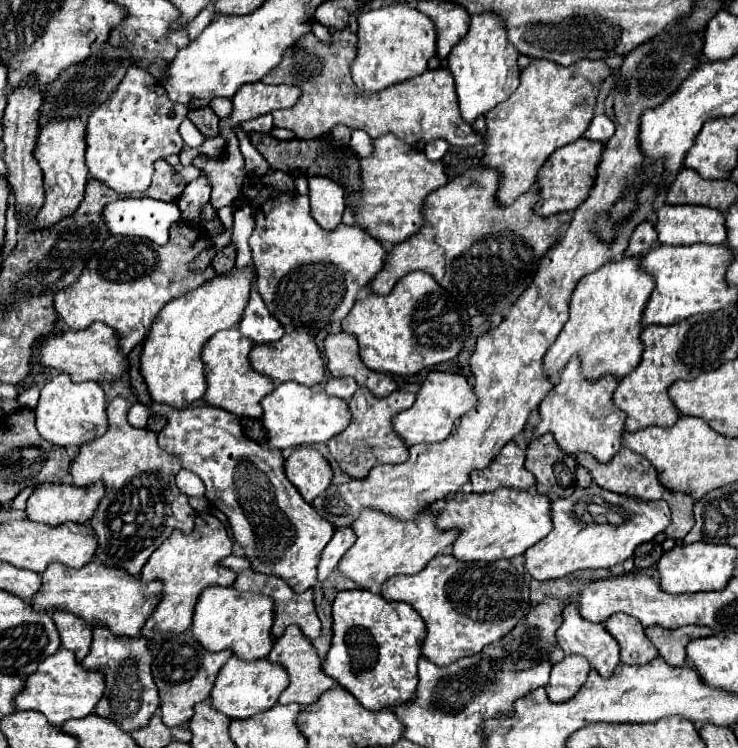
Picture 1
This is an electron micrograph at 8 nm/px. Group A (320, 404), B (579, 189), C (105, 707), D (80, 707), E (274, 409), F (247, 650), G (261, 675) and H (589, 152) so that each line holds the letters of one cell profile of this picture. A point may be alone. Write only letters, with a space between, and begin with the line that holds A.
A E
B H
C
D
F
G

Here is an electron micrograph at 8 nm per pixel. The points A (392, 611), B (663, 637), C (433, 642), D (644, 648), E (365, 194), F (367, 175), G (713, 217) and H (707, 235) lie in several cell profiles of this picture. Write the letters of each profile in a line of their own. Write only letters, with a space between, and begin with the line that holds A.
A
B
C
D
E F
G H

